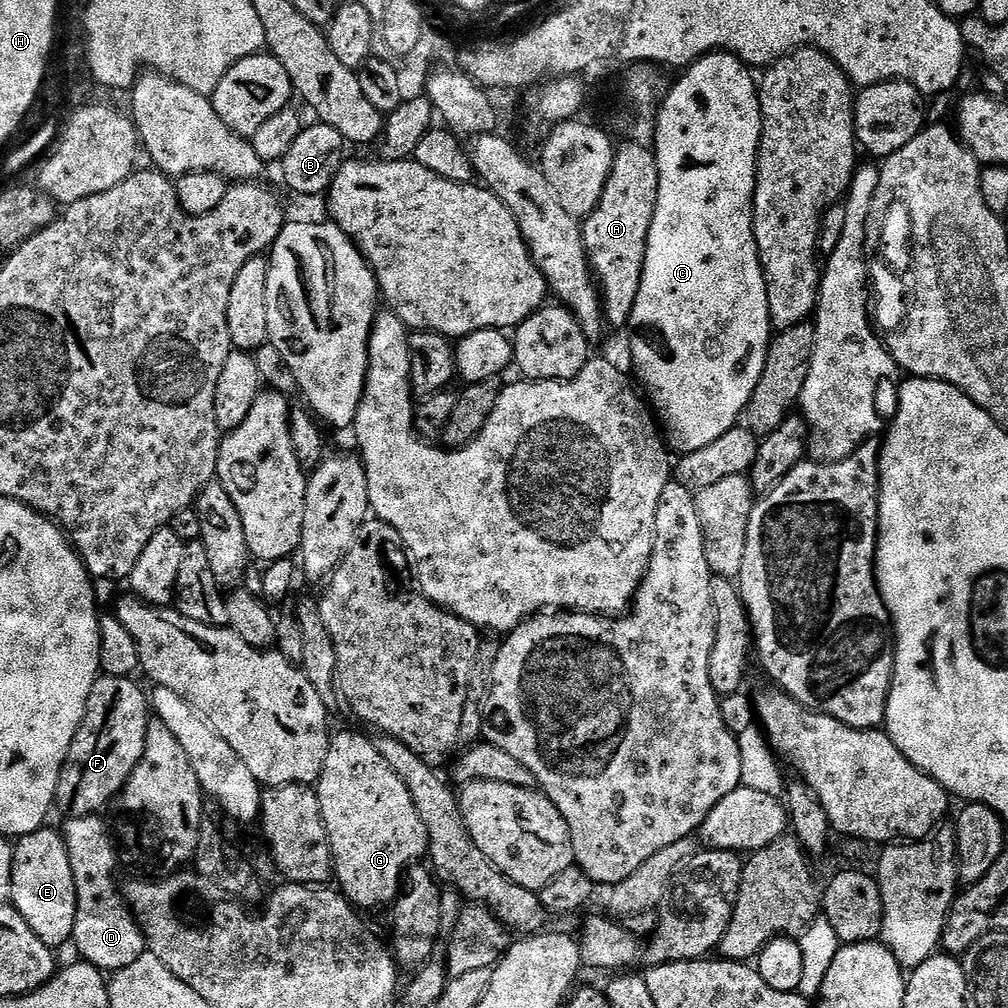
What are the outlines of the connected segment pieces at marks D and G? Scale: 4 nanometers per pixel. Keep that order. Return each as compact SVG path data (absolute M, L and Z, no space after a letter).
M103 815L73 816L65 819L62 827L62 835L66 842L66 850L70 854L70 870L74 870L74 886L78 898L78 914L74 922L74 934L71 943L81 952L87 963L93 964L105 974L115 974L130 962L138 962L138 958L144 955L146 945L144 935L138 926L136 917L129 910L124 900L121 881L116 881L116 868L118 869L118 857L116 845L113 843L109 821L103 820Z
M340 732L337 736L335 733L329 739L326 762L315 790L332 847L334 880L339 891L360 910L391 905L400 894L400 885L408 869L423 861L428 854L426 826L422 826L422 818L418 818L410 790L406 790L402 778L390 770L386 758L378 754L375 743L356 732Z

